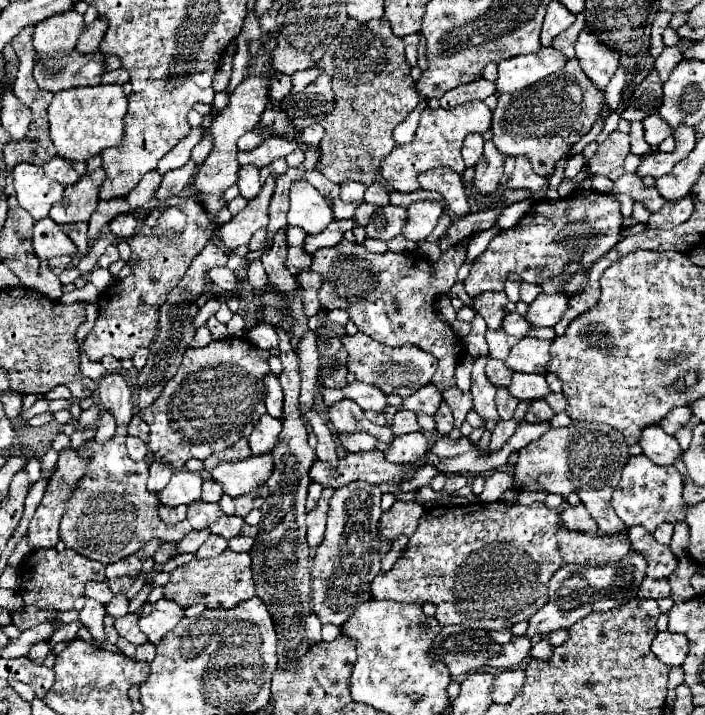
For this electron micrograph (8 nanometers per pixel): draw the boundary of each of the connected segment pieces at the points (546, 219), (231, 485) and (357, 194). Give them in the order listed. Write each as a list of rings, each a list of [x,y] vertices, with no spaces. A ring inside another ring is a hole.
[[[576,190],[560,202],[534,202],[532,210],[514,228],[498,234],[488,244],[486,252],[476,258],[472,272],[464,280],[464,288],[470,296],[478,296],[488,290],[504,290],[508,274],[518,274],[522,282],[544,284],[546,280],[562,274],[570,260],[580,260],[582,270],[564,284],[564,294],[574,296],[574,292],[582,288],[582,276],[586,276],[590,264],[616,246],[620,240],[620,228],[620,202],[594,190]],[[572,214],[582,214],[582,222],[572,224]]]
[[[272,454],[250,456],[250,460],[220,462],[210,472],[210,478],[218,482],[228,496],[236,498],[264,484],[270,478],[270,468],[272,468]]]
[[[348,180],[348,182],[340,184],[340,198],[346,204],[350,204],[350,202],[362,202],[364,200],[364,190],[366,190],[364,184]]]

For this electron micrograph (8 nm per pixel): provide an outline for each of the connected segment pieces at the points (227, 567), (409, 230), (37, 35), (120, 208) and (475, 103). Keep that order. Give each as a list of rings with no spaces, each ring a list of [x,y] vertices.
[[[224,550],[216,558],[208,560],[192,560],[171,572],[170,580],[164,588],[164,598],[178,602],[182,608],[192,604],[204,604],[206,608],[234,608],[236,604],[250,600],[256,596],[254,590],[254,574],[252,574],[252,558],[250,554],[238,554],[232,550]]]
[[[418,200],[408,206],[408,220],[406,228],[402,230],[402,236],[414,242],[426,240],[426,236],[434,230],[434,224],[438,222],[440,214],[444,212],[444,204],[432,202],[432,200]]]
[[[76,10],[60,14],[60,20],[46,20],[34,26],[34,48],[40,56],[52,52],[70,52],[82,34],[84,18]]]
[[[124,198],[100,200],[94,216],[92,216],[90,222],[88,222],[88,238],[96,238],[96,236],[108,226],[108,222],[110,222],[114,216],[118,216],[118,214],[128,214],[128,212],[134,212],[134,210],[136,210],[136,208],[130,208]]]
[[[472,100],[472,102],[460,104],[452,110],[424,108],[414,140],[410,144],[396,146],[386,156],[386,160],[382,160],[382,168],[380,168],[382,178],[390,184],[390,188],[394,188],[398,192],[416,192],[416,190],[420,190],[418,172],[422,174],[432,168],[452,168],[454,172],[462,174],[466,168],[464,160],[460,156],[460,148],[462,148],[464,138],[468,134],[488,130],[490,120],[492,120],[492,112],[486,108],[486,104],[482,100]]]

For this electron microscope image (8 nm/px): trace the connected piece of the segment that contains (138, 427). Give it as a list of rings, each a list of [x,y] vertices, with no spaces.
[[[134,416],[134,418],[132,418],[130,428],[128,428],[128,434],[130,434],[130,436],[138,436],[138,438],[142,438],[142,440],[148,444],[148,426],[140,420],[140,416]]]

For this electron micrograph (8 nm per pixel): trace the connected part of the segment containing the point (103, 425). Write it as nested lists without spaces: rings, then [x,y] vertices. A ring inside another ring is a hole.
[[[104,412],[98,420],[98,426],[96,426],[98,434],[96,434],[96,442],[106,442],[114,436],[114,430],[116,430],[116,424],[114,424],[114,416],[110,412]]]

